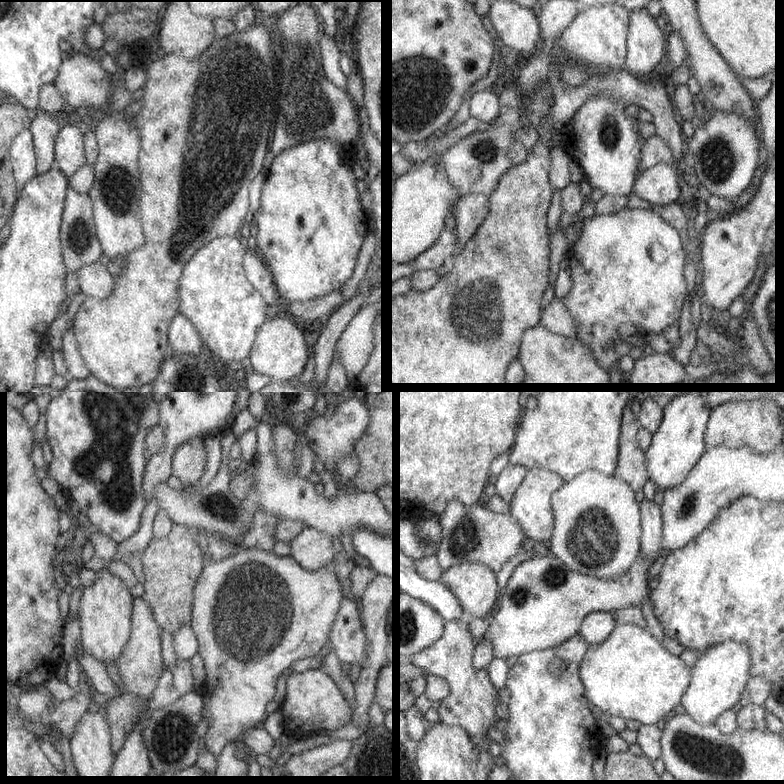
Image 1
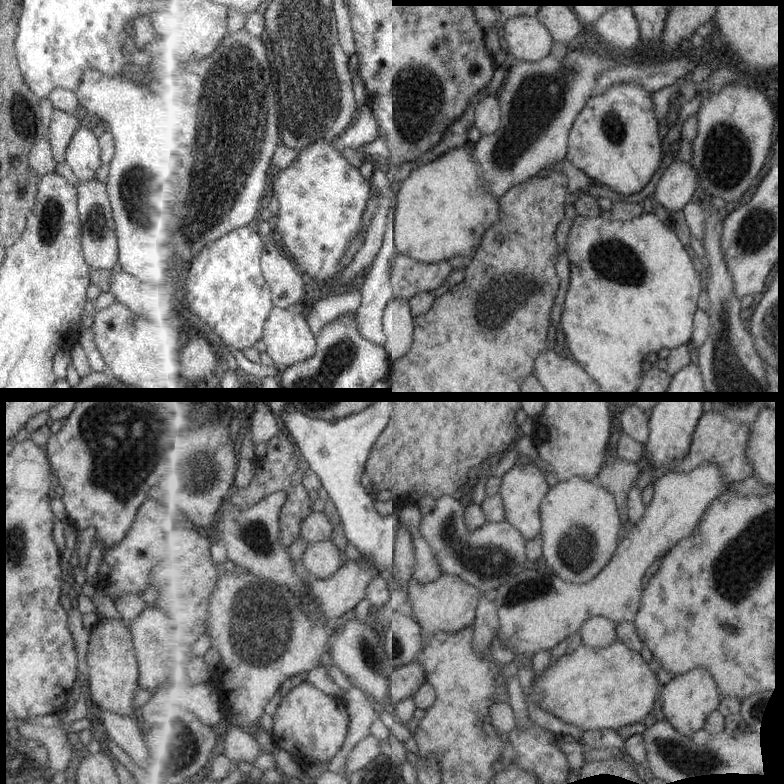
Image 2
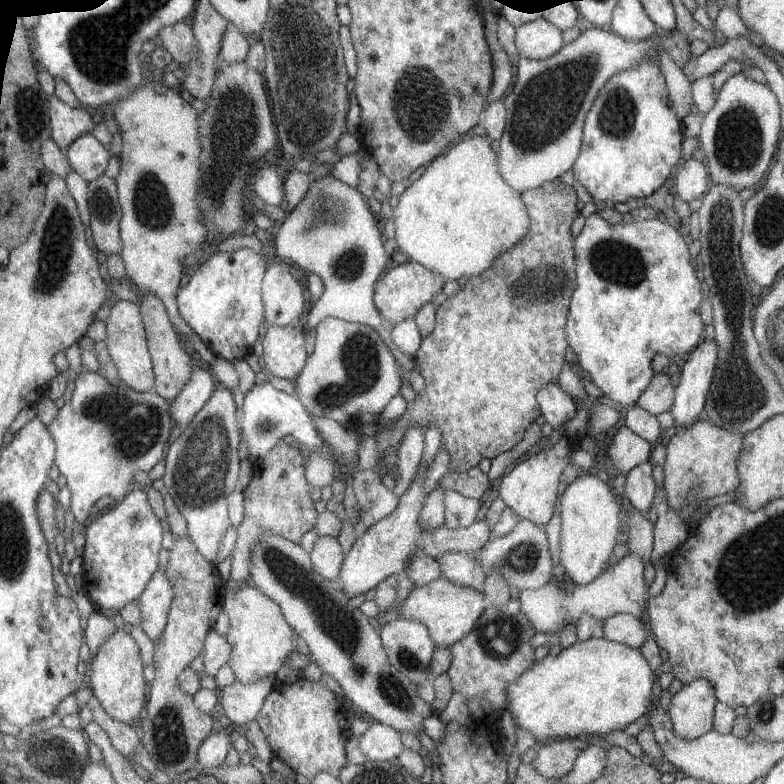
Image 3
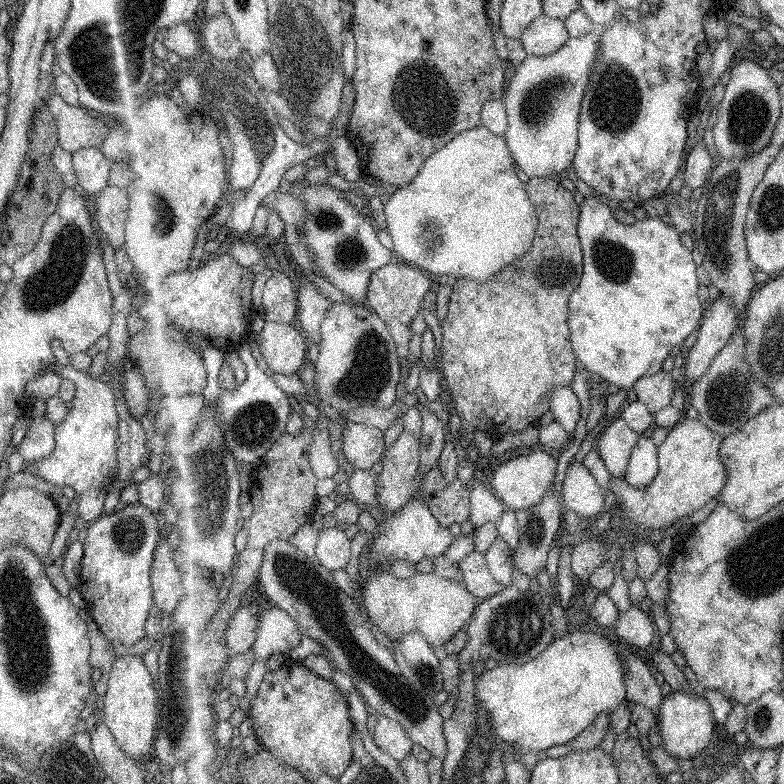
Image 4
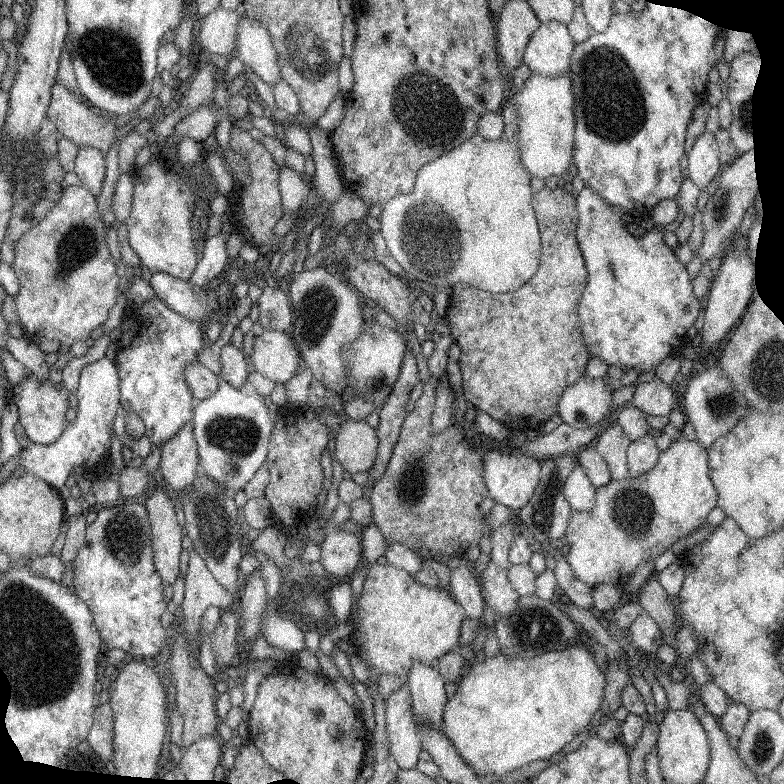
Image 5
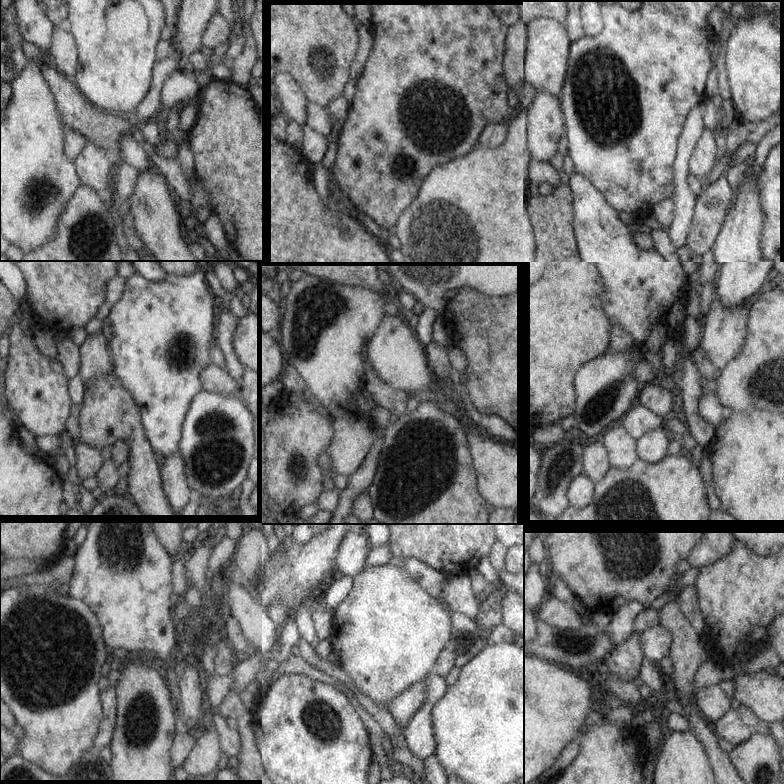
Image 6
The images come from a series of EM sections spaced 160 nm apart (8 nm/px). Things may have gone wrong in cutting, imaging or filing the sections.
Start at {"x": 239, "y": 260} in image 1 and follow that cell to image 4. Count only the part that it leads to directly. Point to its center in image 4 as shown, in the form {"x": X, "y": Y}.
{"x": 217, "y": 300}

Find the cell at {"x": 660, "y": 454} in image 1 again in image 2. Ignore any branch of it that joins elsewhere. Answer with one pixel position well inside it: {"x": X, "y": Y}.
{"x": 671, "y": 424}

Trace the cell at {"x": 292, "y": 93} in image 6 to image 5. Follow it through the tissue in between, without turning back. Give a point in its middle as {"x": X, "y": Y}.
{"x": 256, "y": 48}

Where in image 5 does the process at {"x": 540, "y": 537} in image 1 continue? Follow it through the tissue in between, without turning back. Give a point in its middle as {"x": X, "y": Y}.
{"x": 512, "y": 479}

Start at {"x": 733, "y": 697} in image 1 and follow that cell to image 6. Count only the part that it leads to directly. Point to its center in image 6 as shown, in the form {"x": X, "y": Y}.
{"x": 684, "y": 781}

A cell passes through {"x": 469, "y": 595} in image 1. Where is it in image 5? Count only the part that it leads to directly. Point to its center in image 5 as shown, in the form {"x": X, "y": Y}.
{"x": 401, "y": 622}

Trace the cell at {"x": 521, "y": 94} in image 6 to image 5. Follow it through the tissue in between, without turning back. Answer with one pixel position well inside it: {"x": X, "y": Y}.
{"x": 517, "y": 22}

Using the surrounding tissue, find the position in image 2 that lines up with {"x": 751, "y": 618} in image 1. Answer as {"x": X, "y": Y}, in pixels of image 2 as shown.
{"x": 735, "y": 624}

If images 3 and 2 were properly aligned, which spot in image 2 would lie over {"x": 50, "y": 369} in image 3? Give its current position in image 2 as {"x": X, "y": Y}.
{"x": 49, "y": 372}

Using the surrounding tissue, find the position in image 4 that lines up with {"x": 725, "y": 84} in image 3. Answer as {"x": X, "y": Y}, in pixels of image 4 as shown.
{"x": 724, "y": 78}

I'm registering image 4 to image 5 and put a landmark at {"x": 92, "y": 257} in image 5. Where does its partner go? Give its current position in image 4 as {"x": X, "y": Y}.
{"x": 93, "y": 263}

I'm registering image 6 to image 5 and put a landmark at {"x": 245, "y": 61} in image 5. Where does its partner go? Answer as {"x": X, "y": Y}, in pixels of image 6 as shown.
{"x": 245, "y": 59}

